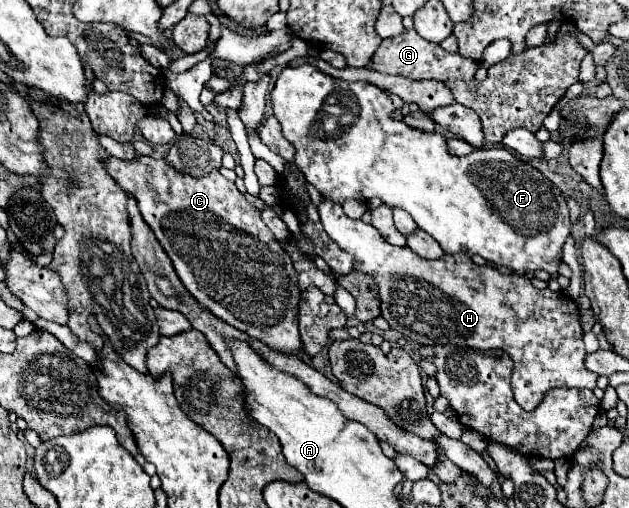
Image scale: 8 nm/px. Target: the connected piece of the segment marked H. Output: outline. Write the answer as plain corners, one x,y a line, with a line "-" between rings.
325,196
317,206
317,212
329,238
341,250
353,254
353,268
375,280
381,298
381,316
393,330
401,332
403,338
419,344
457,344
473,350
505,350
515,362
511,376
513,398
527,412
535,410
551,388
593,390
597,386
597,376
583,364
585,348
583,330
579,324
579,308
563,292
551,292
549,288
537,290
527,276
501,274
493,266
477,266
467,254
445,254
437,260
417,258
417,254
413,254
407,246
389,246
389,242
385,242
385,238
381,238
371,224
347,218
341,204
331,202

